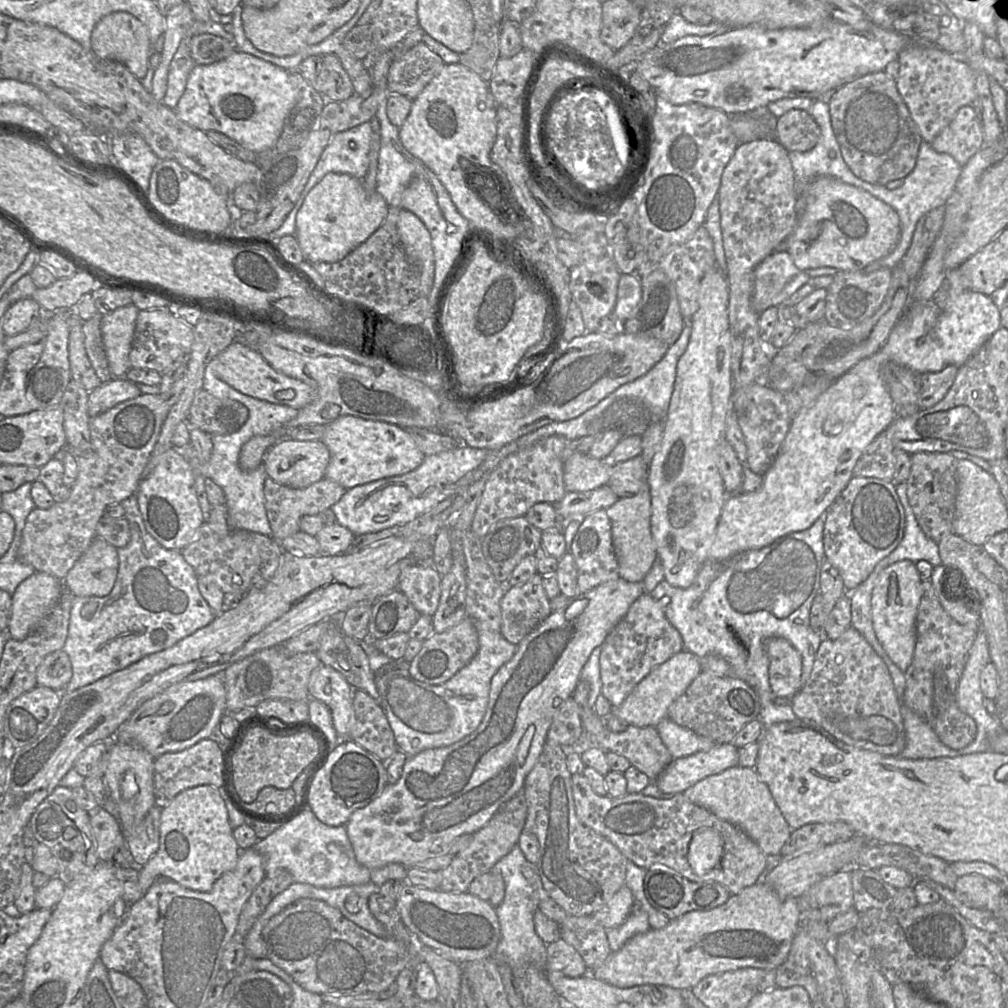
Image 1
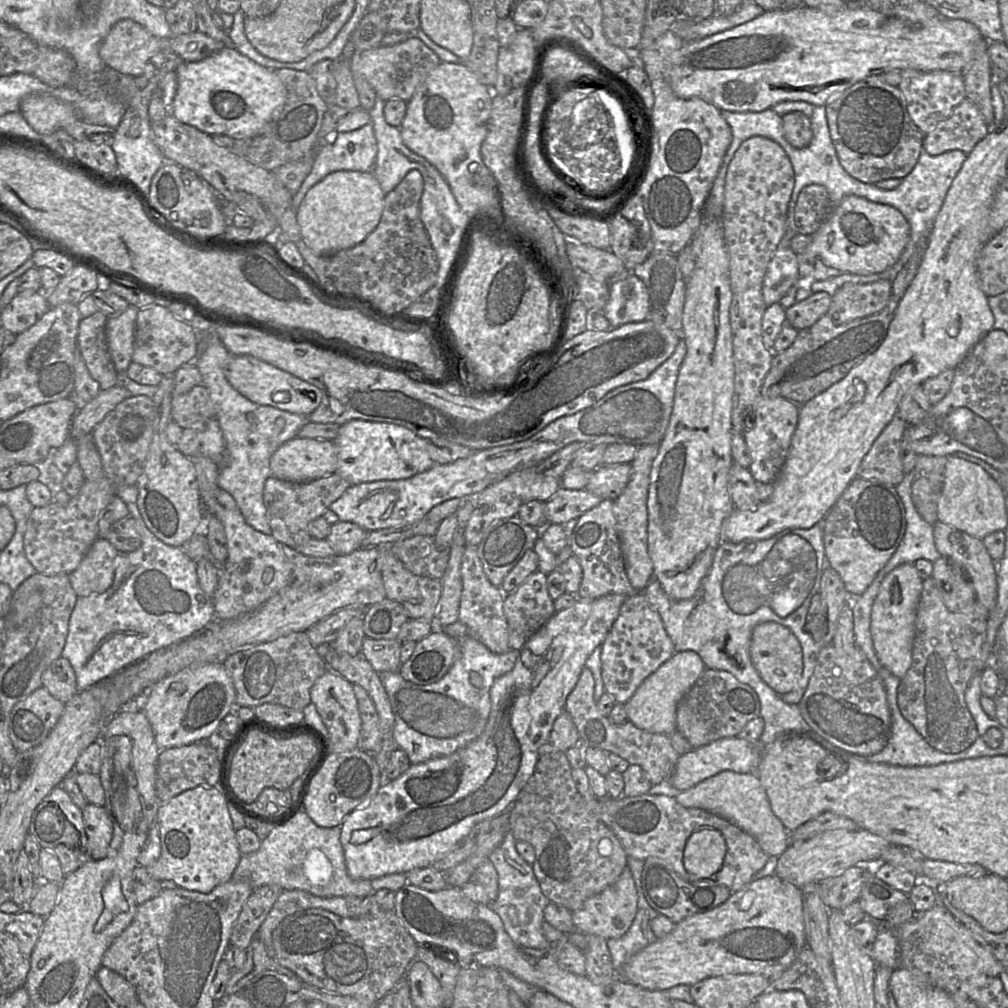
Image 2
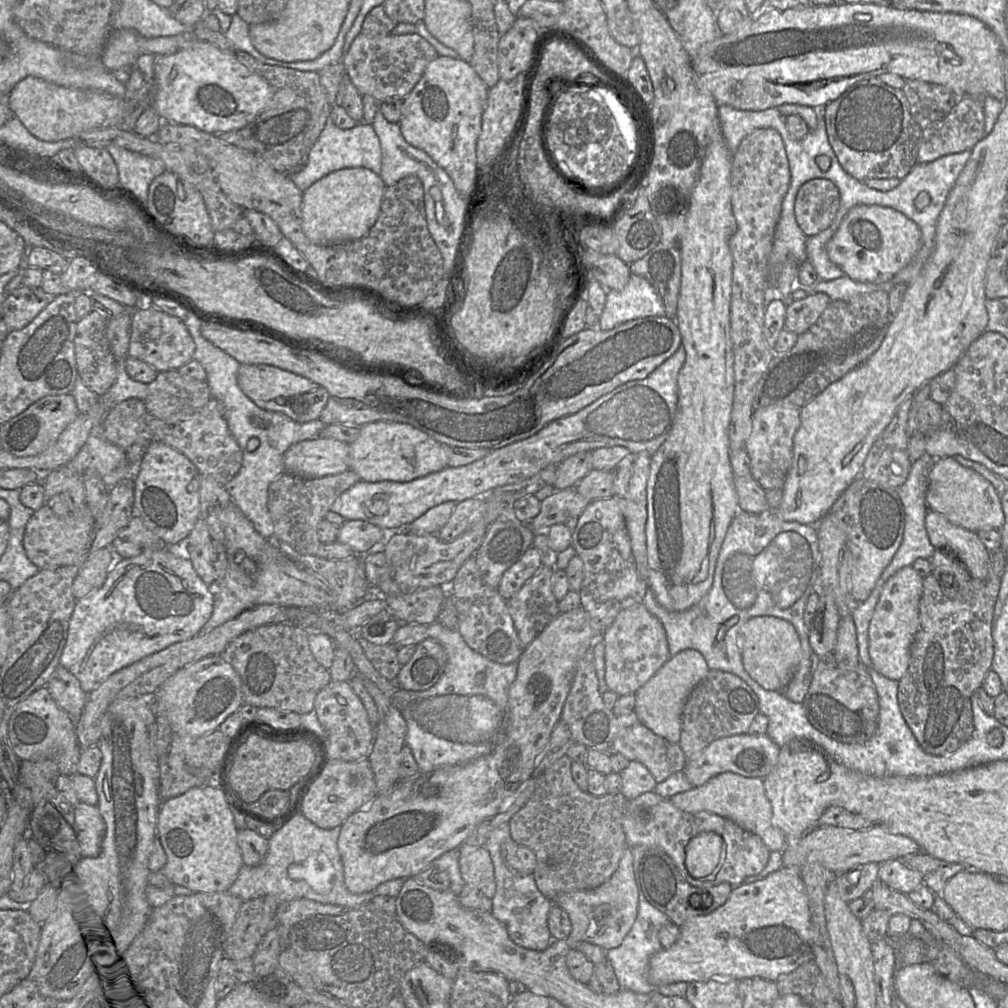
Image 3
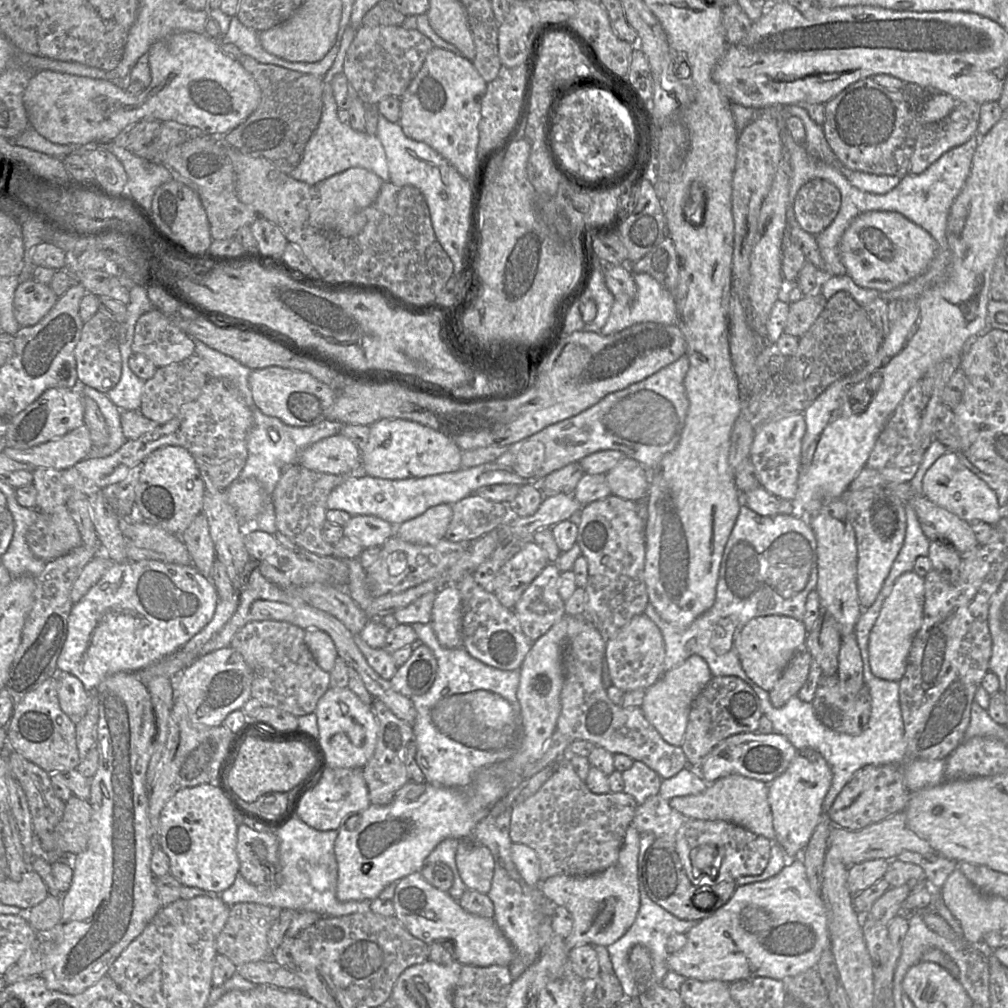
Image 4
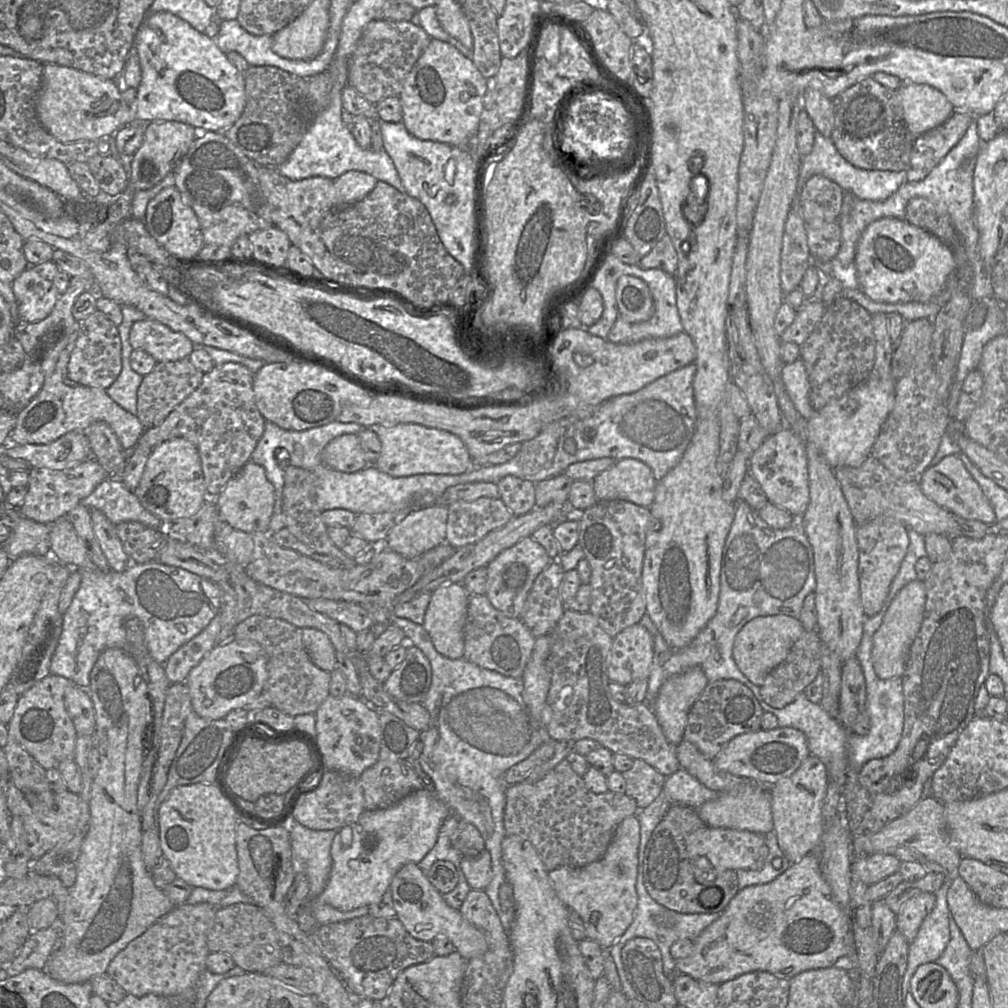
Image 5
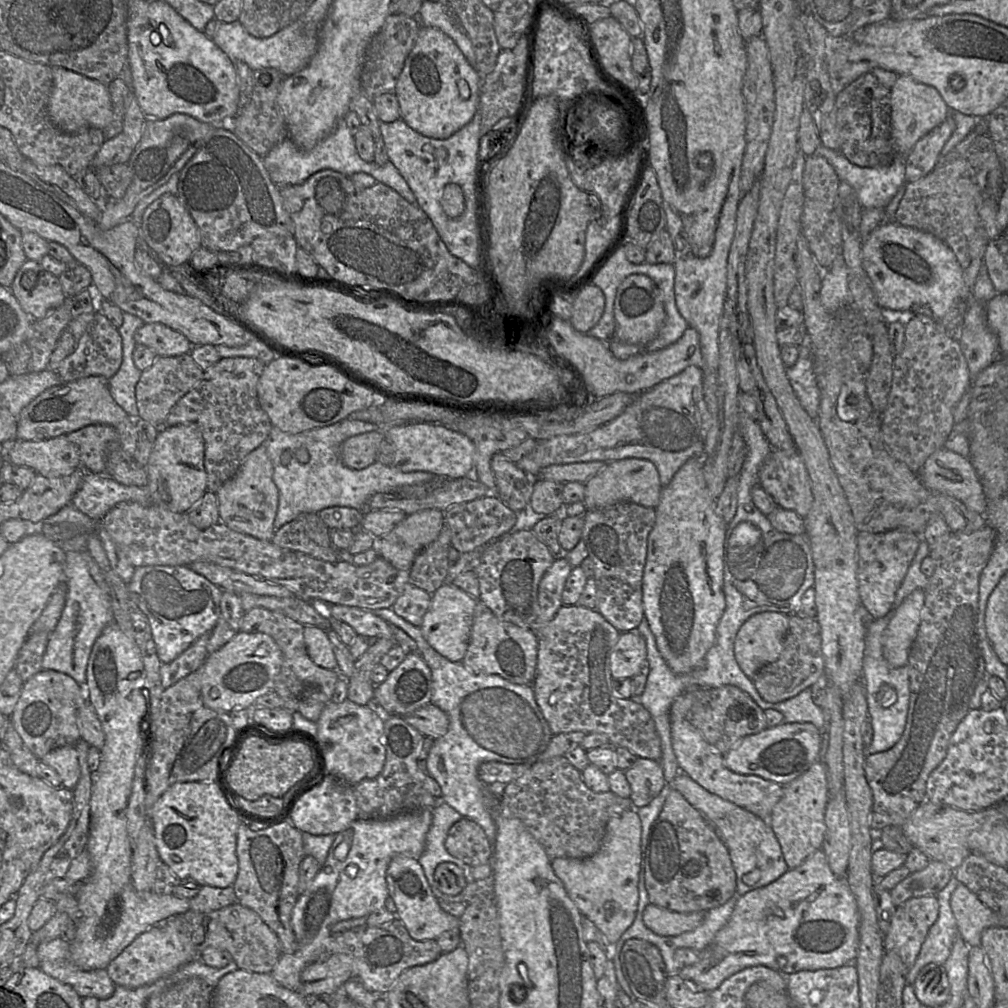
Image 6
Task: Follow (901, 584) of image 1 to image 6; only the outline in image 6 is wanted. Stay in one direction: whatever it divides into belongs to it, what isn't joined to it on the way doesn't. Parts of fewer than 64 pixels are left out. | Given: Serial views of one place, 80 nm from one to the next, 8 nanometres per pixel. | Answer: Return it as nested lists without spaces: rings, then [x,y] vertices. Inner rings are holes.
[[[916,589],[895,610],[883,635],[883,656],[894,668],[908,664],[925,602],[925,591]]]

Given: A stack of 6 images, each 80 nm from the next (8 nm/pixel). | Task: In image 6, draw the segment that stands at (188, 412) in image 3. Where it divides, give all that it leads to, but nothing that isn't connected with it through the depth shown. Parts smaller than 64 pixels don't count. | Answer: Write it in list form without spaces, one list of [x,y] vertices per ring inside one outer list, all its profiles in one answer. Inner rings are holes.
[[[189,353],[157,357],[152,366],[142,371],[135,388],[139,417],[156,427],[162,427],[171,409],[201,380],[203,372]]]

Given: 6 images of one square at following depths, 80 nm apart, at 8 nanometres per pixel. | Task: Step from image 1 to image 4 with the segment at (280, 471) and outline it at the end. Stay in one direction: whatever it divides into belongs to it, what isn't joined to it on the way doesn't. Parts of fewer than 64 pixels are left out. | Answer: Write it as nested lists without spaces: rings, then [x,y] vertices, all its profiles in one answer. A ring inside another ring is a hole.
[[[336,434],[304,449],[299,464],[316,472],[347,475],[361,465],[361,451],[350,439]]]

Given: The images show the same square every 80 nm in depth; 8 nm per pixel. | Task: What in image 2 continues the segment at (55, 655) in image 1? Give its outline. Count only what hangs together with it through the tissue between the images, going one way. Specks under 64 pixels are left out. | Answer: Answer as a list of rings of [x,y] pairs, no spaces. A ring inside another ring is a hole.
[[[62,656],[44,670],[41,680],[42,686],[64,704],[78,693],[75,671],[70,662]]]

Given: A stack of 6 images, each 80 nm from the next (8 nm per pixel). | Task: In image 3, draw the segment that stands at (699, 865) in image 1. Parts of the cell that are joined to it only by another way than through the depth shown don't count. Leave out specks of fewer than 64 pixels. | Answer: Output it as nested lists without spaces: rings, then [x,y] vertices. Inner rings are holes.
[[[701,832],[685,848],[685,866],[693,878],[714,872],[720,861],[723,839],[714,832]]]

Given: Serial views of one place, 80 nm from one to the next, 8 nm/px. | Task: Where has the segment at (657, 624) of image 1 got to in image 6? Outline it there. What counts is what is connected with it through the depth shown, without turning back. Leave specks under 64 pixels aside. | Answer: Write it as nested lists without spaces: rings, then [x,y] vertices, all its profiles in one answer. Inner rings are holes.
[[[621,632],[610,655],[614,679],[633,678],[648,663],[645,639],[637,632]]]

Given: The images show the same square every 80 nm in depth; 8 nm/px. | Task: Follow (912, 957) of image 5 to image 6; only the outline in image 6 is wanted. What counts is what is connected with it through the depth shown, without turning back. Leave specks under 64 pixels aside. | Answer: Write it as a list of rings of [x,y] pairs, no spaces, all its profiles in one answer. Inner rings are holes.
[[[954,873],[954,877],[937,893],[936,898],[939,903],[938,918],[930,927],[915,963],[907,973],[906,984],[913,985],[918,973],[927,964],[937,963],[943,965],[949,957],[953,943],[958,933],[960,933],[950,906],[951,895],[959,883],[960,881],[955,877]]]

